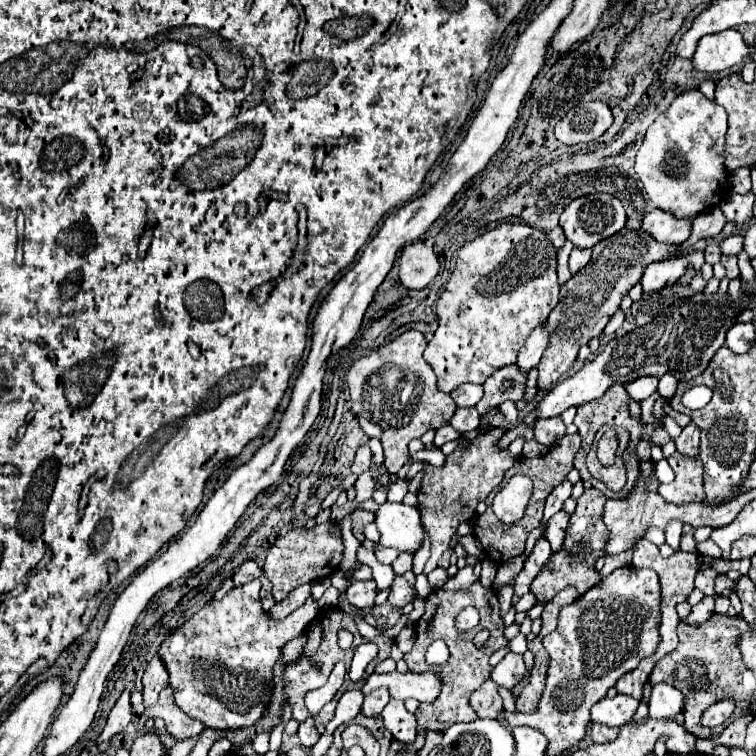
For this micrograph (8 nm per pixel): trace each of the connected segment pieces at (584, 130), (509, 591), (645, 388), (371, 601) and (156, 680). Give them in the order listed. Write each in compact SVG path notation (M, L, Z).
M604 101L582 103L556 123L556 139L564 145L590 143L604 135L612 125L612 111Z
M511 580L498 592L498 601L500 607L500 616L503 618L512 607L512 597L514 595L514 580Z
M640 377L640 379L632 381L632 383L628 383L626 389L628 389L628 395L634 401L642 403L644 399L648 399L658 389L658 379L656 377Z
M374 580L354 581L350 583L348 591L346 591L346 599L352 607L356 609L364 609L372 607L375 604L377 595L377 585Z
M154 657L148 663L148 667L142 675L142 685L144 685L144 689L142 689L144 705L152 707L158 701L158 693L168 685L168 671L158 657Z

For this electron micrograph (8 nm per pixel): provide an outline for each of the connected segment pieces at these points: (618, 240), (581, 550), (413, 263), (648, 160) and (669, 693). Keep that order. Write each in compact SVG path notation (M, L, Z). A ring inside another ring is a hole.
M624 227L616 237L608 237L608 241L600 241L600 245L592 247L590 263L580 269L576 275L568 279L568 283L560 289L560 301L548 317L548 331L550 331L550 345L544 351L538 363L538 385L542 391L548 391L560 381L566 371L574 365L578 357L578 349L586 345L592 337L600 337L602 329L610 321L610 317L618 311L622 297L634 287L646 265L662 259L676 257L684 251L682 245L664 245L654 237L648 237L642 229ZM668 253L668 255L666 255ZM584 279L584 281L580 281Z
M590 487L582 493L582 497L578 499L576 513L570 517L570 525L566 531L562 551L554 553L550 557L550 563L544 567L544 571L540 571L540 575L532 583L532 593L538 597L538 601L552 599L564 587L576 587L578 593L582 595L600 581L600 573L596 573L592 567L594 567L596 559L604 557L604 543L608 537L608 529L602 521L604 503L606 503L606 497L594 487Z
M414 241L402 249L398 269L400 283L406 289L424 289L436 277L440 263L432 247L424 241Z
M698 89L676 97L676 101L648 127L634 169L640 181L662 181L660 189L646 189L658 209L670 211L676 217L694 219L722 201L728 191L724 135L726 111L716 105L716 101L706 99Z
M658 683L652 689L650 697L650 715L654 719L666 719L666 717L676 717L684 709L684 695L680 689L668 685L668 683Z

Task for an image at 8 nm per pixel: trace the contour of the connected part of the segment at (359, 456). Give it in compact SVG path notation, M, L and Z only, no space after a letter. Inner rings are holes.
M362 445L358 451L356 451L356 459L352 463L352 473L360 475L364 471L368 471L372 465L372 451L368 445Z

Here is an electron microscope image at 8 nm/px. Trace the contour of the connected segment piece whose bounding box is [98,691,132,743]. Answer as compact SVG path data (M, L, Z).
M124 691L124 693L120 695L120 699L116 701L114 709L110 711L108 721L106 721L106 727L104 727L102 735L98 737L98 743L108 741L110 737L114 737L114 735L118 735L120 731L124 731L126 725L130 723L130 719L132 719L132 713L130 713L130 691Z

